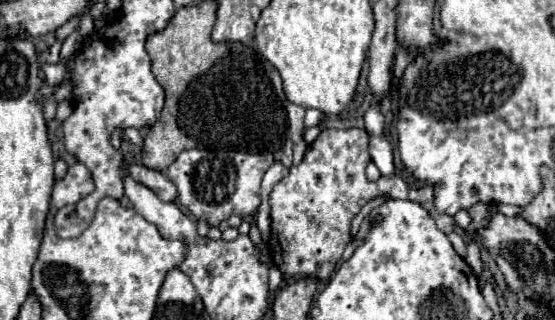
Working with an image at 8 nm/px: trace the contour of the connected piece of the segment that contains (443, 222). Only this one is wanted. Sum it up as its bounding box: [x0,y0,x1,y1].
[435,209,455,233]

